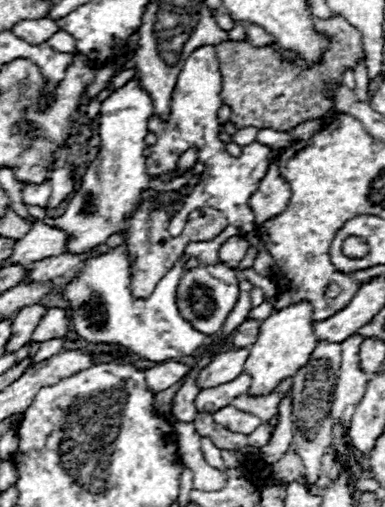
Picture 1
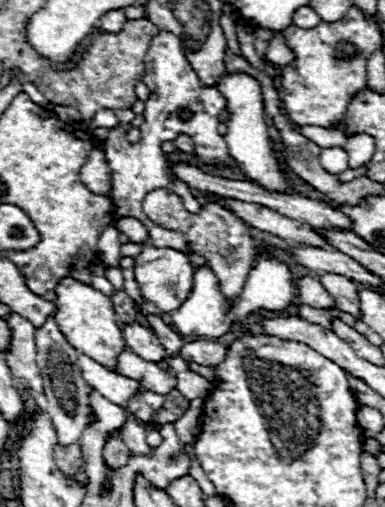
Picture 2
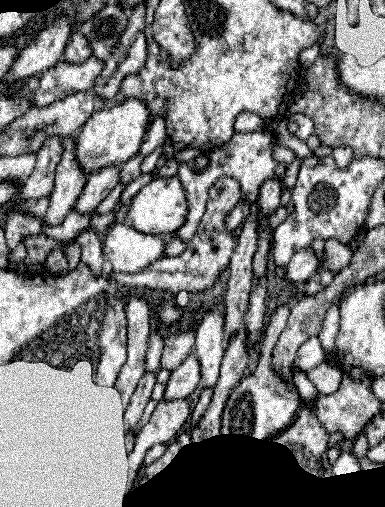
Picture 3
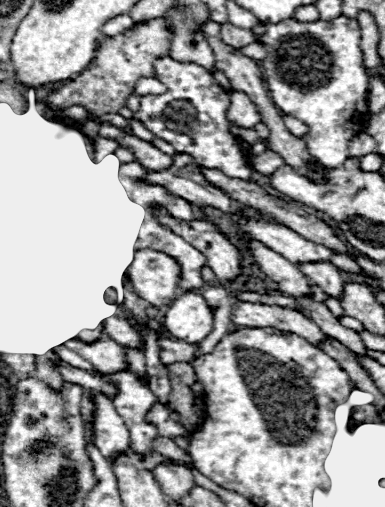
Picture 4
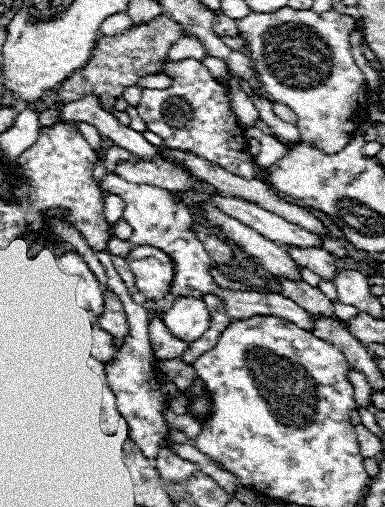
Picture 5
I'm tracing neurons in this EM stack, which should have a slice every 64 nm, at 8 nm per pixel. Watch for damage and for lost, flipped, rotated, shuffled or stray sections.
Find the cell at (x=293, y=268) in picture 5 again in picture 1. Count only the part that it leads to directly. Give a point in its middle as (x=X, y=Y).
(x=53, y=324)

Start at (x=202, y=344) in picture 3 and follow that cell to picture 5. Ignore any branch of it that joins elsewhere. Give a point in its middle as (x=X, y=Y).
(x=271, y=225)

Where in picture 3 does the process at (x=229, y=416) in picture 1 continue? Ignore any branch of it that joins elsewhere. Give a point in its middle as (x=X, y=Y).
(x=18, y=225)

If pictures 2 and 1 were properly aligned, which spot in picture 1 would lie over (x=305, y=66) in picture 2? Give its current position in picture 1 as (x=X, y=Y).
(x=63, y=91)

